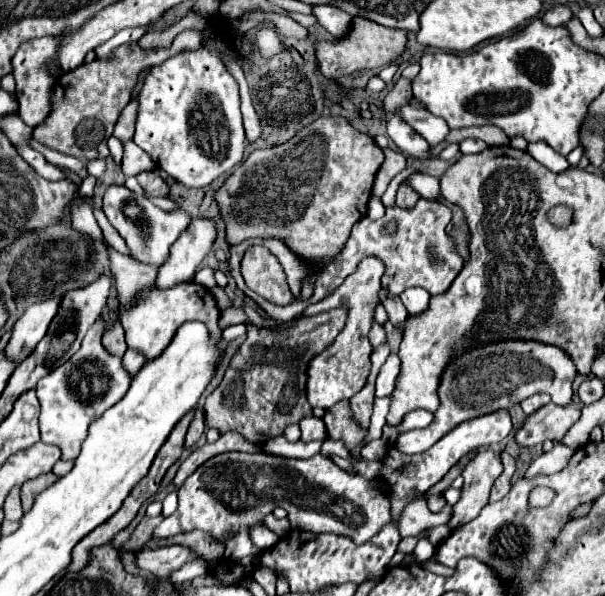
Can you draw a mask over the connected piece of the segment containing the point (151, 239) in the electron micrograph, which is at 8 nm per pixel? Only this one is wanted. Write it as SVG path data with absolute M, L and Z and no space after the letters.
M109 186L107 188L107 192L103 196L103 212L105 212L107 220L111 222L111 226L125 240L125 244L129 248L129 256L135 258L137 262L151 264L151 266L161 266L167 260L173 242L179 238L179 234L191 222L191 216L185 210L163 212L161 208L153 206L147 198L133 194L125 186Z

